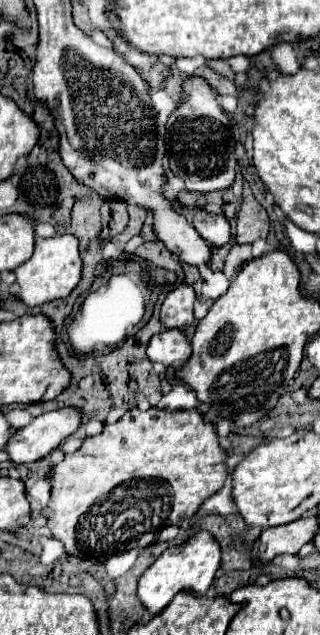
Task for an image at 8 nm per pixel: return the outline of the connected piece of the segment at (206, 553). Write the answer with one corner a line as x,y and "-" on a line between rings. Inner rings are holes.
201,531
197,535
193,535
191,539
187,539
181,545
169,547
167,551
163,551
163,555
149,565
149,569
139,577
139,585
137,585
137,597
141,601
141,605
151,613
157,615
159,611
163,611
165,605
169,605
169,601
179,593
179,591
187,591
193,595
203,597
207,593
207,589
213,583
215,571
219,569
219,559
221,559
221,549
219,543
211,537
211,533

